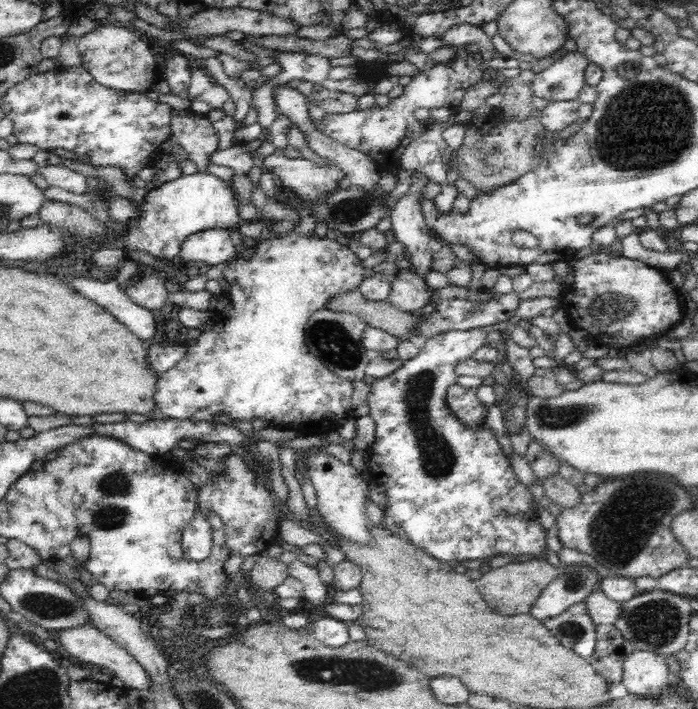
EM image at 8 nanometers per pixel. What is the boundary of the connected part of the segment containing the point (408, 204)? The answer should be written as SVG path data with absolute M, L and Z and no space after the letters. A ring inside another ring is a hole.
M414 172L414 178L412 178L412 188L408 190L406 196L402 196L392 214L390 214L390 220L392 220L392 230L394 230L394 236L396 236L396 242L404 244L406 252L410 254L410 264L414 268L414 274L422 280L426 280L426 274L434 272L432 268L432 256L434 256L434 250L436 250L436 242L434 242L434 236L430 234L430 228L426 224L426 216L424 216L424 210L420 206L420 200L424 198L422 196L422 190L426 188L426 182L430 178L424 174L424 172Z

